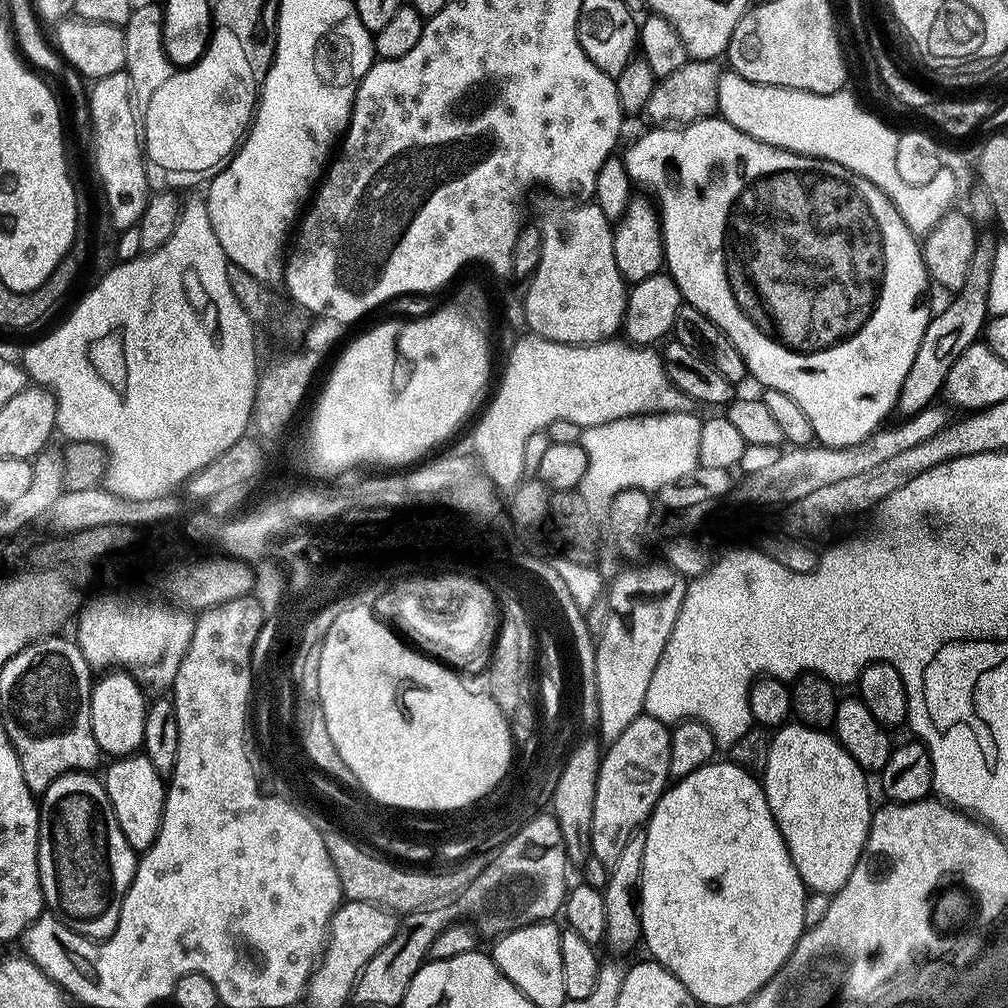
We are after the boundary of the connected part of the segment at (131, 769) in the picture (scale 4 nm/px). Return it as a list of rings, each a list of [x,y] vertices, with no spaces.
[[[142,754],[122,756],[111,761],[112,764],[102,775],[102,783],[108,800],[114,810],[114,818],[118,818],[118,826],[122,834],[126,834],[126,842],[138,854],[143,854],[158,838],[158,830],[162,826],[164,813],[164,793],[166,791],[165,777],[150,766],[150,758]]]

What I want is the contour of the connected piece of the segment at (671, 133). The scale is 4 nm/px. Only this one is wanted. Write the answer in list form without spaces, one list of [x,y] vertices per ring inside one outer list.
[[[713,114],[707,120],[696,120],[693,124],[652,126],[649,129],[622,153],[622,161],[631,183],[637,189],[640,187],[652,192],[651,199],[658,205],[664,268],[678,286],[683,303],[702,310],[706,318],[714,321],[728,335],[738,354],[742,354],[751,379],[756,379],[764,388],[790,394],[790,398],[802,406],[802,414],[810,418],[816,440],[823,447],[853,448],[863,444],[887,421],[884,419],[888,415],[893,415],[902,382],[914,362],[914,354],[918,354],[922,334],[926,334],[930,319],[930,279],[917,233],[906,226],[890,197],[866,178],[836,162],[822,160],[818,156],[799,156],[796,152],[755,140],[719,115]]]

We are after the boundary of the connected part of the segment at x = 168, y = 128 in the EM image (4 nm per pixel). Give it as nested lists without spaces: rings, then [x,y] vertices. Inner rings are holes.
[[[211,12],[212,28],[208,44],[196,63],[173,71],[164,83],[158,86],[142,113],[142,146],[147,161],[166,171],[178,174],[206,172],[217,169],[239,147],[251,120],[255,115],[258,100],[252,97],[248,84],[248,56],[244,56],[244,40],[236,36],[236,24],[224,24],[220,12]]]

